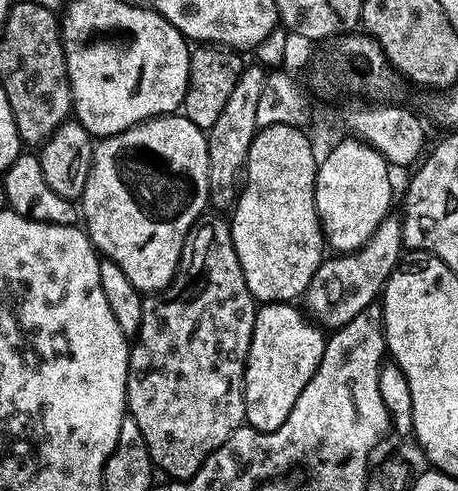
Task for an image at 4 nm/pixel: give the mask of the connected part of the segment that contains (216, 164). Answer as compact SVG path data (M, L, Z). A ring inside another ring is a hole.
M247 65L242 75L236 80L236 88L232 88L232 96L228 96L228 104L224 104L224 112L216 119L216 124L208 132L208 164L210 165L210 202L213 205L229 207L236 198L236 187L243 173L248 148L252 144L256 127L256 104L259 103L260 92L263 91L267 71L258 66Z

